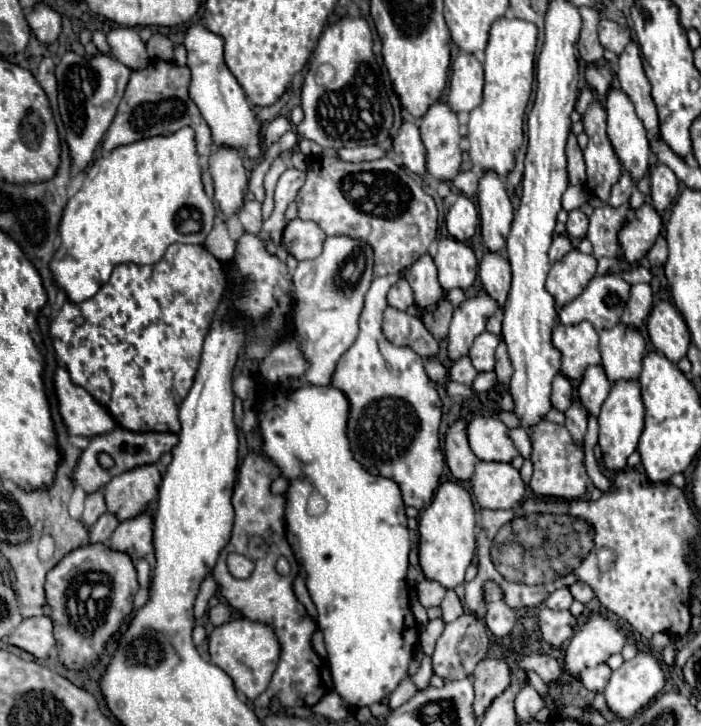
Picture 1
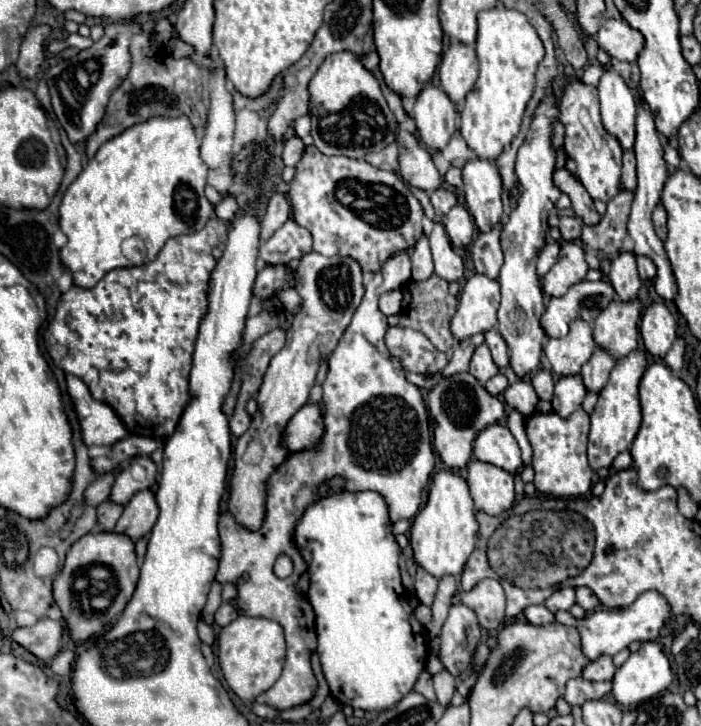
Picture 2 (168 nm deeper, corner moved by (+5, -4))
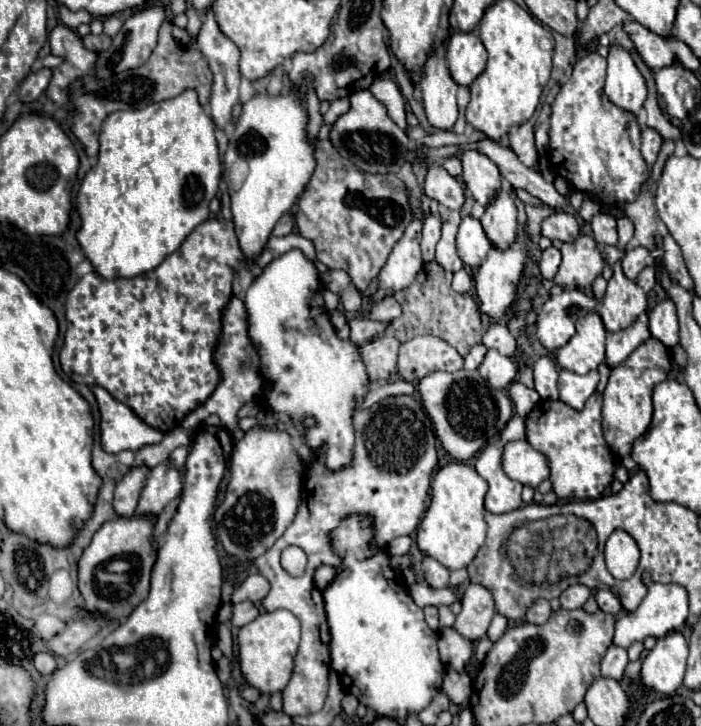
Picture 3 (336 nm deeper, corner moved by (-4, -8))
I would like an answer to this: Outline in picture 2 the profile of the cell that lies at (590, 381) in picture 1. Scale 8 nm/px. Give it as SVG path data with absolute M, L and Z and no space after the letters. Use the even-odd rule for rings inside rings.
M597 346L591 360L581 368L585 388L599 392L605 386L605 382L609 380L609 372L613 366L615 366L615 356L611 356L607 350Z

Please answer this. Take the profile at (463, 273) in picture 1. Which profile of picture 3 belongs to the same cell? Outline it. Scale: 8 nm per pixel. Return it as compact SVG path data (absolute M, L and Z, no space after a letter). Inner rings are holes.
M450 222L442 224L442 238L436 246L436 262L446 270L446 272L458 272L464 268L464 262L458 256L456 250L456 226Z

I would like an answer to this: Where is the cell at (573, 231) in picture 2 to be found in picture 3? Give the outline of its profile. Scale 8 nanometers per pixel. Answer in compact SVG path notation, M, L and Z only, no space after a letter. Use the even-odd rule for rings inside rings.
M554 212L552 216L548 216L544 220L542 234L552 240L558 238L562 242L574 242L578 236L582 236L582 228L580 228L580 222L574 214Z

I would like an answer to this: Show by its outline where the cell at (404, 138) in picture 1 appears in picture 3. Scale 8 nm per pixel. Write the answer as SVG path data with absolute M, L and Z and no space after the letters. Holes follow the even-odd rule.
M442 166L428 168L426 178L424 178L424 194L452 210L460 210L464 202L462 184L456 178L452 178Z

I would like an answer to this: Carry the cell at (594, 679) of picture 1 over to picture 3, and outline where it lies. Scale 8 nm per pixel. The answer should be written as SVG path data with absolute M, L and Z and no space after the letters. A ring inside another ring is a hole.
M610 646L606 656L602 658L602 676L604 678L614 678L614 680L622 680L624 668L628 664L628 656L624 648L618 646Z

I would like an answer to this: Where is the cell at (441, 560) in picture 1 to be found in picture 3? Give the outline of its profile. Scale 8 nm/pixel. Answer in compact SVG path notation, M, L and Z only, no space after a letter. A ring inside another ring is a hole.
M464 462L446 464L432 480L432 500L418 526L418 548L442 562L448 570L468 568L476 558L484 538L486 538L486 520L484 520L484 494L488 490L486 480Z

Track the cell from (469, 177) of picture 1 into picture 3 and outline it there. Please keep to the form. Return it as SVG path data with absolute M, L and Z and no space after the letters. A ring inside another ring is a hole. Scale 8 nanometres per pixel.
M452 156L452 158L448 158L442 166L446 168L446 172L448 172L450 176L454 176L454 178L460 178L460 176L462 176L462 162L460 162L460 158Z

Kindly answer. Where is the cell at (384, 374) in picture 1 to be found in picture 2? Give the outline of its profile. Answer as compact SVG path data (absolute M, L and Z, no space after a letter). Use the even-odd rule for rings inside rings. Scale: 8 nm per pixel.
M399 250L395 252L379 272L375 272L367 282L365 282L365 296L359 304L359 308L353 314L351 324L345 328L337 348L329 356L329 372L323 382L323 402L325 402L325 432L319 438L319 442L311 450L301 450L289 454L289 458L279 466L273 476L267 482L267 516L259 532L249 532L233 522L233 516L225 512L219 520L219 540L221 540L221 558L219 558L219 570L215 580L225 584L225 582L235 582L239 584L239 594L237 594L237 606L247 614L247 616L263 616L269 620L277 620L283 630L285 630L285 642L287 642L287 658L283 664L283 674L281 678L267 690L263 692L257 702L265 702L273 706L275 710L287 710L295 708L299 704L305 704L311 700L317 680L311 670L311 654L317 648L317 634L315 634L315 618L313 618L313 608L307 600L307 596L297 592L297 580L299 576L307 570L307 562L299 554L293 534L295 534L295 524L303 516L303 512L319 502L321 498L335 494L335 492L363 492L363 490L373 490L379 492L389 508L389 520L395 524L397 520L411 520L419 512L421 506L421 496L423 488L427 486L431 472L433 472L433 450L431 450L431 432L429 432L429 416L427 408L423 402L423 396L417 386L409 384L405 380L405 370L393 358L393 354L385 346L385 332L389 328L387 316L379 310L377 300L381 294L403 288L411 278L411 256L409 250ZM333 476L341 476L345 484L339 490L331 490L327 486L327 480ZM279 554L287 554L295 562L295 572L289 578L277 578L273 574L273 564ZM247 572L249 578L241 580L241 574Z

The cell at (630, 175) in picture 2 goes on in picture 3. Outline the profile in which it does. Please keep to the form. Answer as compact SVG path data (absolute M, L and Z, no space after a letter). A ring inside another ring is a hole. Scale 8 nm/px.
M646 128L646 130L642 132L642 148L640 148L640 152L642 152L642 158L646 160L648 168L654 166L656 156L658 156L658 152L660 152L660 146L662 146L662 138L658 136L658 132Z

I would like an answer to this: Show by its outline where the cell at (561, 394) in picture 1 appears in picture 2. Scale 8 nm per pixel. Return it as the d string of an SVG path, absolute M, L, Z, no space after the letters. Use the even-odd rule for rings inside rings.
M539 370L539 372L535 372L533 374L533 378L531 378L531 384L533 384L533 388L535 388L535 392L537 392L537 396L541 398L541 400L551 400L553 398L553 374L551 372L547 372L547 370Z

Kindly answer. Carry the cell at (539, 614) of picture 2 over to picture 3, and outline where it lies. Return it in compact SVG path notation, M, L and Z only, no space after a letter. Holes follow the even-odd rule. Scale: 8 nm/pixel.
M538 600L534 606L528 608L528 612L526 612L526 620L528 620L530 624L538 624L538 626L542 626L542 624L546 624L546 622L550 620L550 614L552 614L550 602L548 602L548 600Z

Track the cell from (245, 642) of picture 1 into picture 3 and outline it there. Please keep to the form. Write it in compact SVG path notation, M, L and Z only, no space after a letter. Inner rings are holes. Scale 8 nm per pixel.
M288 610L264 612L238 632L238 662L246 684L256 688L260 694L276 694L284 690L292 674L292 660L298 650L300 622Z

